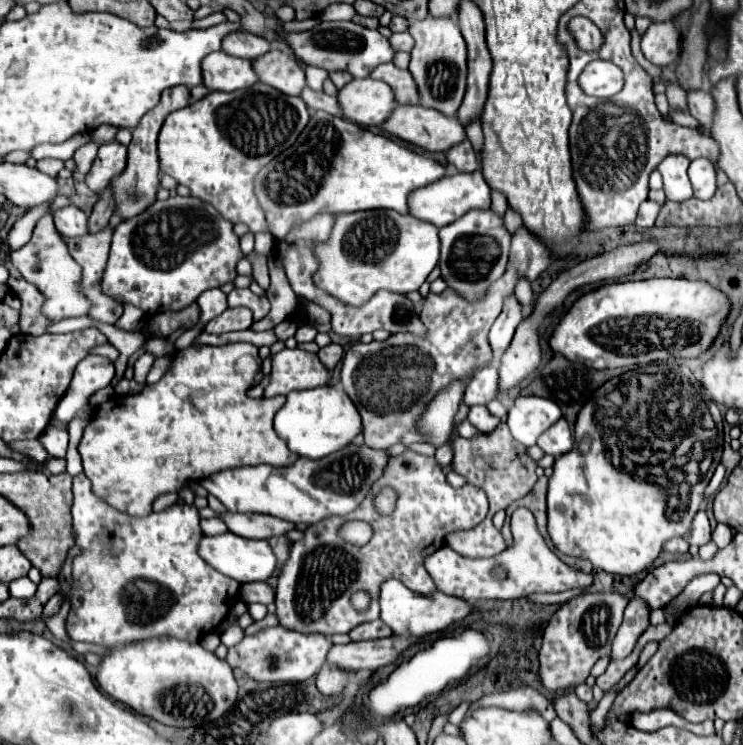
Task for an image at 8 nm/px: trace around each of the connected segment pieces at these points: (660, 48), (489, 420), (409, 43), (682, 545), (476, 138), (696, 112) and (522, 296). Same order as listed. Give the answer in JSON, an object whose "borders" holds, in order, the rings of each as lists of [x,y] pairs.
{"borders":[[[[653,23],[641,39],[641,51],[647,61],[657,67],[677,61],[679,33],[671,23]]],[[[475,405],[475,407],[471,407],[471,411],[469,411],[469,421],[481,431],[481,433],[491,433],[497,425],[499,425],[499,417],[495,417],[495,415],[491,415],[489,411],[487,411],[487,407],[483,407],[483,405]]],[[[393,33],[389,37],[389,43],[393,45],[395,51],[411,51],[413,47],[413,37],[409,33]]],[[[675,537],[675,539],[671,539],[671,541],[667,541],[665,543],[665,547],[663,547],[667,553],[687,553],[689,551],[689,543],[685,543],[681,537]]],[[[474,119],[466,127],[466,135],[467,138],[470,140],[471,144],[473,145],[476,155],[480,156],[481,149],[483,147],[483,133],[480,120]]],[[[689,91],[689,111],[699,121],[701,127],[711,127],[713,113],[715,113],[715,101],[709,91]]],[[[519,281],[517,283],[517,287],[515,287],[515,297],[517,297],[517,301],[521,303],[521,307],[523,309],[529,309],[531,305],[533,305],[533,293],[531,293],[531,287],[529,287],[529,283],[527,281]]]]}

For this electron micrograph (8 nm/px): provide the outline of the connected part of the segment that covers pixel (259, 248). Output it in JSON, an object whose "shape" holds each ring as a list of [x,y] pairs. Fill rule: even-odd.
{"shape":[[[257,233],[255,235],[255,253],[257,255],[269,255],[269,251],[271,251],[271,247],[273,247],[273,235],[271,233]]]}

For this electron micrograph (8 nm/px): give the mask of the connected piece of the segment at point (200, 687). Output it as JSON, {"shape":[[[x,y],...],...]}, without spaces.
{"shape":[[[153,637],[113,647],[101,657],[97,683],[115,701],[163,725],[193,727],[221,717],[237,697],[233,669],[199,643],[173,637]]]}

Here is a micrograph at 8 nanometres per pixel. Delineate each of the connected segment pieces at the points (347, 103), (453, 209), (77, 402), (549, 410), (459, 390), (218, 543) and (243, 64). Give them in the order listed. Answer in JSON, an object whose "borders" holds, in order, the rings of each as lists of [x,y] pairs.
{"borders":[[[[373,77],[353,79],[339,91],[337,99],[341,103],[345,119],[363,127],[385,123],[397,107],[393,89]]],[[[481,171],[455,173],[449,177],[443,177],[435,185],[427,185],[427,187],[417,189],[409,195],[411,215],[421,221],[429,221],[437,227],[445,227],[473,209],[489,209],[489,207],[491,207],[491,189],[485,183],[485,179],[481,177]]],[[[99,355],[85,357],[75,369],[69,391],[61,397],[61,401],[55,409],[55,419],[69,423],[73,419],[73,415],[83,405],[87,405],[89,397],[97,389],[107,387],[113,377],[115,377],[115,367],[107,357],[99,357]]],[[[521,397],[509,411],[507,427],[515,441],[525,447],[533,447],[553,423],[561,417],[561,409],[555,401],[543,397]]],[[[453,381],[445,391],[441,391],[427,407],[425,415],[419,421],[419,429],[429,433],[429,443],[441,447],[453,427],[453,417],[457,413],[459,401],[463,399],[463,381]]],[[[233,533],[203,537],[199,555],[211,567],[215,567],[223,575],[239,581],[241,585],[251,583],[251,581],[269,581],[269,577],[273,577],[273,569],[277,569],[277,557],[275,557],[275,553],[273,553],[273,549],[267,541],[245,539],[245,537],[239,537],[239,535],[233,535]]],[[[225,51],[211,53],[203,61],[203,85],[215,91],[247,89],[259,81],[249,59],[231,57]]]]}

